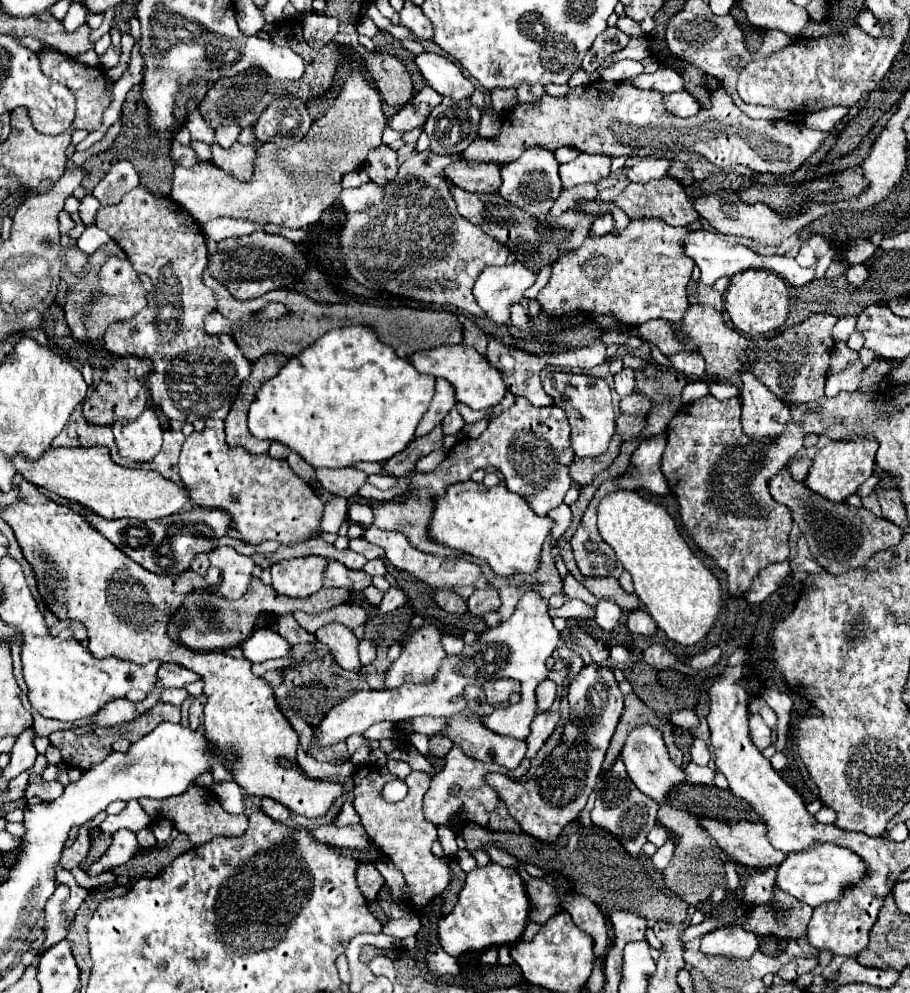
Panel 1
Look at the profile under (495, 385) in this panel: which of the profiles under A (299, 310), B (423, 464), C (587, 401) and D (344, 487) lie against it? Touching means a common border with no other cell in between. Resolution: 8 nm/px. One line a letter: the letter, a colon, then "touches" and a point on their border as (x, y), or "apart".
A: touches (433, 347)
B: apart
C: apart
D: apart

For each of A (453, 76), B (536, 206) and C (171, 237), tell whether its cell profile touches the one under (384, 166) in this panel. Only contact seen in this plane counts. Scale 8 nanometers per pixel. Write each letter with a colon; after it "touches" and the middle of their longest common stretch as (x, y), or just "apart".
A: apart
B: apart
C: apart

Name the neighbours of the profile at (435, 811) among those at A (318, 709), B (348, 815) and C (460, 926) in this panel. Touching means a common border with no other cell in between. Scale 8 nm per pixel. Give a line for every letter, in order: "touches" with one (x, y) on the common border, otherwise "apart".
A: apart
B: apart
C: apart

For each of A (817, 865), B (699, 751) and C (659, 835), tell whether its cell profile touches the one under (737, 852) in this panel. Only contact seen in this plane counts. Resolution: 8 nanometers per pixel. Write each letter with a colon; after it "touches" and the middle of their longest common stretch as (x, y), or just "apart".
A: touches (783, 861)
B: apart
C: apart

